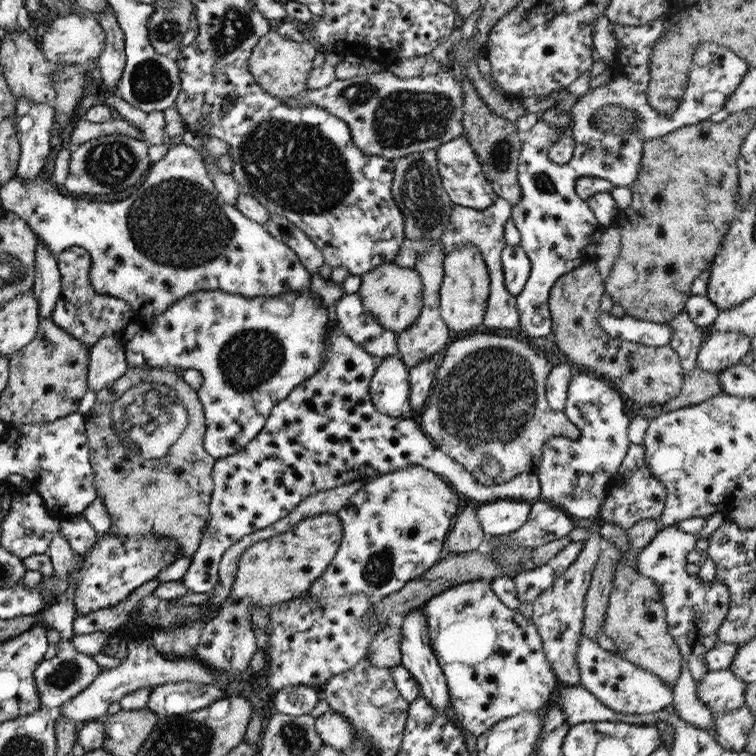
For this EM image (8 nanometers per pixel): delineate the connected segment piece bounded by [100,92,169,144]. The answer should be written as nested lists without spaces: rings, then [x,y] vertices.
[[[101,92],[104,104],[115,108],[122,118],[142,131],[143,138],[149,144],[167,144],[169,138],[165,135],[165,114],[163,111],[144,112],[128,104],[118,95]]]

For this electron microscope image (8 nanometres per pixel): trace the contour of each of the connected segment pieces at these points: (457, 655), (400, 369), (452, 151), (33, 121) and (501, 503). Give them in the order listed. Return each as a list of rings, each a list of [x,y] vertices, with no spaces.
[[[473,580],[444,589],[423,604],[430,644],[447,680],[454,716],[466,733],[478,737],[500,720],[547,708],[558,684],[531,618],[508,608],[496,596],[491,581]]]
[[[394,355],[382,358],[369,386],[376,410],[385,416],[404,419],[413,409],[409,392],[409,368]]]
[[[466,136],[458,137],[452,139],[450,142],[441,144],[436,149],[436,160],[442,187],[444,187],[444,191],[450,197],[452,203],[468,208],[475,208],[476,210],[484,210],[494,204],[498,196],[487,181],[480,161]]]
[[[22,97],[17,100],[15,113],[16,134],[21,148],[16,176],[23,182],[31,181],[42,174],[46,156],[52,148],[50,140],[55,126],[55,108]]]
[[[508,498],[484,502],[477,508],[485,539],[516,532],[527,520],[532,501]]]

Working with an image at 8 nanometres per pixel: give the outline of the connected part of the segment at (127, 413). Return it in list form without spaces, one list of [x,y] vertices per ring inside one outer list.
[[[129,366],[121,376],[97,392],[94,406],[86,416],[87,446],[90,450],[90,463],[94,471],[94,489],[98,497],[103,500],[106,510],[111,518],[109,532],[118,536],[143,536],[153,534],[157,538],[168,538],[178,543],[178,557],[192,557],[203,536],[204,528],[209,520],[209,502],[214,489],[213,466],[215,459],[204,450],[204,434],[206,433],[206,420],[204,418],[203,404],[200,402],[197,391],[188,386],[184,380],[174,375],[173,370],[152,368],[151,366]]]

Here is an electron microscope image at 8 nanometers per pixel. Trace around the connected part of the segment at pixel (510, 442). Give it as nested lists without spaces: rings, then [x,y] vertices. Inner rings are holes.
[[[477,332],[448,344],[441,359],[419,426],[430,442],[464,467],[478,483],[485,486],[500,485],[520,473],[534,473],[540,466],[546,445],[558,438],[579,438],[580,430],[570,423],[564,411],[556,412],[547,401],[545,382],[552,364],[544,356],[538,356],[534,350],[530,350],[524,342],[514,342],[513,337]],[[489,457],[502,467],[500,476],[496,478],[491,478],[481,469]]]

